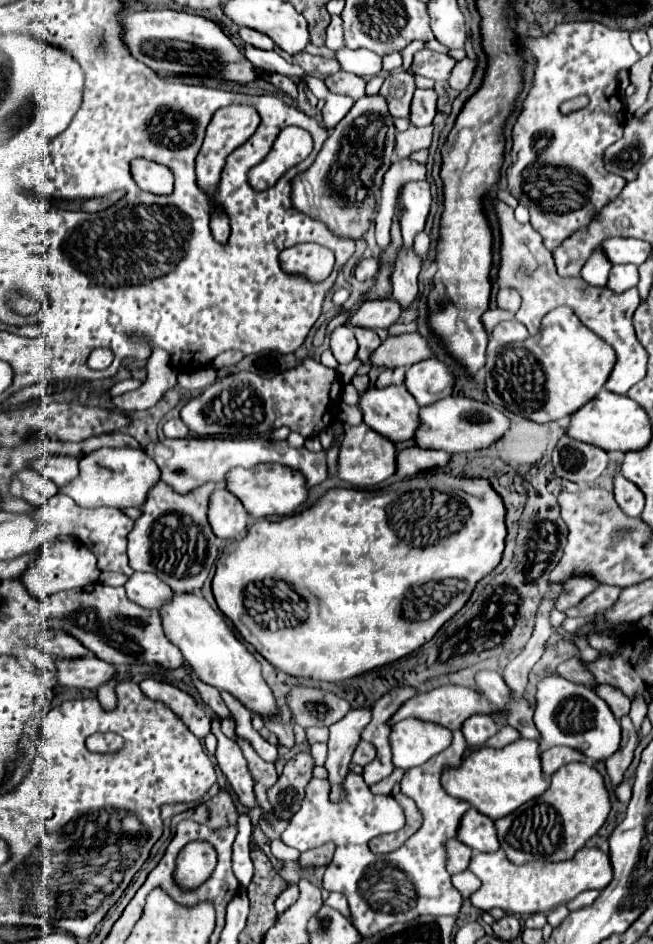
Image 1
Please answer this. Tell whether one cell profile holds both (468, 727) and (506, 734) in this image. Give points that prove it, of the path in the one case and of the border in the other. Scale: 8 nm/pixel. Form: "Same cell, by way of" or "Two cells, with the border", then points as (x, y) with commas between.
Two cells, with the border (468, 745), (479, 746), (483, 743), (486, 743), (492, 736), (494, 736), (494, 734), (496, 734), (496, 732), (498, 732), (499, 727)

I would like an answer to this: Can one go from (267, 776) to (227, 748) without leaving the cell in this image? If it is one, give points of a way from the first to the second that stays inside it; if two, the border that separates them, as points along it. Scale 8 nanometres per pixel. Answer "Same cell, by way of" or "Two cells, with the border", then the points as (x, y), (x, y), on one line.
Two cells, with the border (236, 739), (246, 757), (250, 774), (254, 777), (255, 795), (257, 796), (259, 806)

